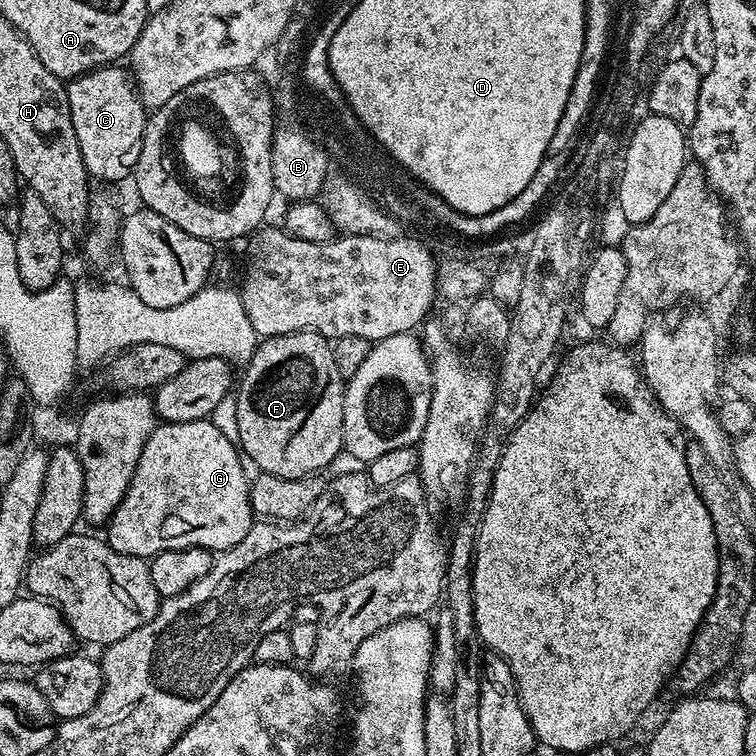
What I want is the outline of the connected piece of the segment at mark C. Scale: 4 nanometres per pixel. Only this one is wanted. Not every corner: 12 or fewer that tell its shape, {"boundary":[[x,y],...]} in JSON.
{"boundary":[[120,66],[66,87],[89,177],[133,175],[146,109]]}

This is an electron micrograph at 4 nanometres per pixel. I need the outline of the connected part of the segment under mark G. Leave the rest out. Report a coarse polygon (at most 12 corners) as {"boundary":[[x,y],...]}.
{"boundary":[[211,419],[157,423],[118,554],[238,546],[250,476]]}

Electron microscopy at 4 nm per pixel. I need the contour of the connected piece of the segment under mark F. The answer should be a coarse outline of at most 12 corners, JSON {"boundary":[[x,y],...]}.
{"boundary":[[269,336],[234,395],[239,447],[302,479],[344,447],[330,340]]}

